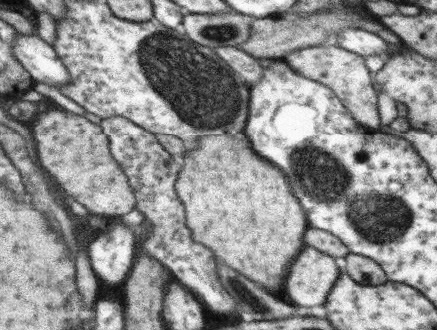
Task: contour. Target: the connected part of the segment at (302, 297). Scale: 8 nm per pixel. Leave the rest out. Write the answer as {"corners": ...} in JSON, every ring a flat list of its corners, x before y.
{"corners":[[307,246,295,257,295,269,287,277,287,295,295,305,305,308,324,305,339,277,339,269,330,254]]}

